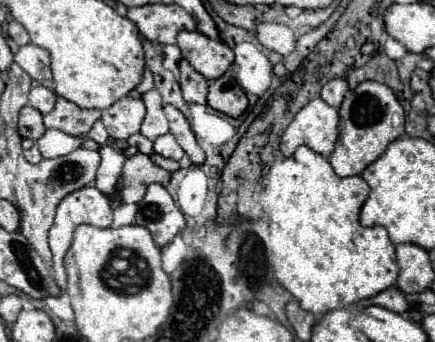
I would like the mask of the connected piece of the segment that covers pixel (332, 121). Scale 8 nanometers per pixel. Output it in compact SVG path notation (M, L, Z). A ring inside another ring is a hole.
M320 97L306 103L282 133L280 151L284 157L294 155L296 147L306 145L322 157L330 157L338 139L338 109Z

